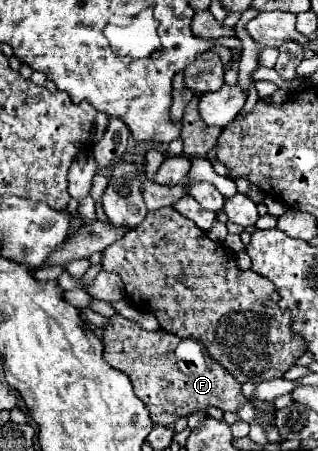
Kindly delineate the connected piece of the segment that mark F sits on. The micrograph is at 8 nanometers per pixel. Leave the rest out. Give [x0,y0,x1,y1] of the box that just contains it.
[102,315,248,427]

